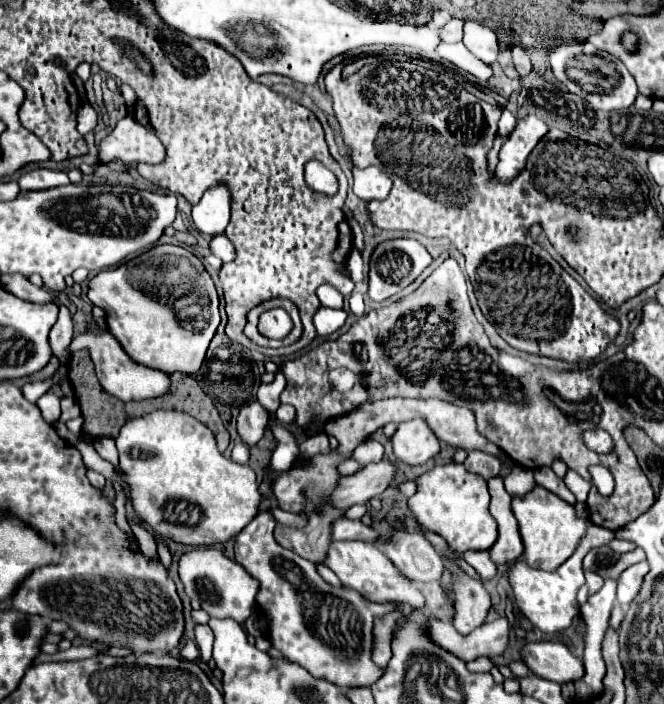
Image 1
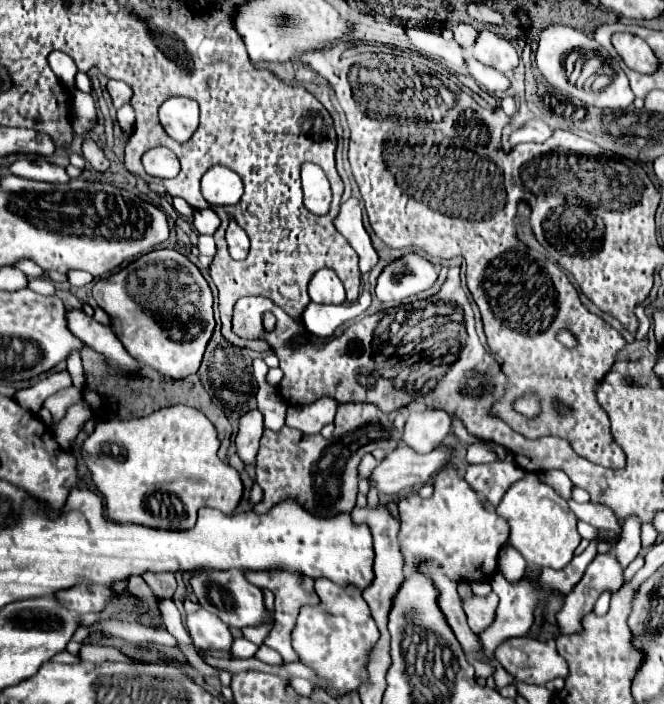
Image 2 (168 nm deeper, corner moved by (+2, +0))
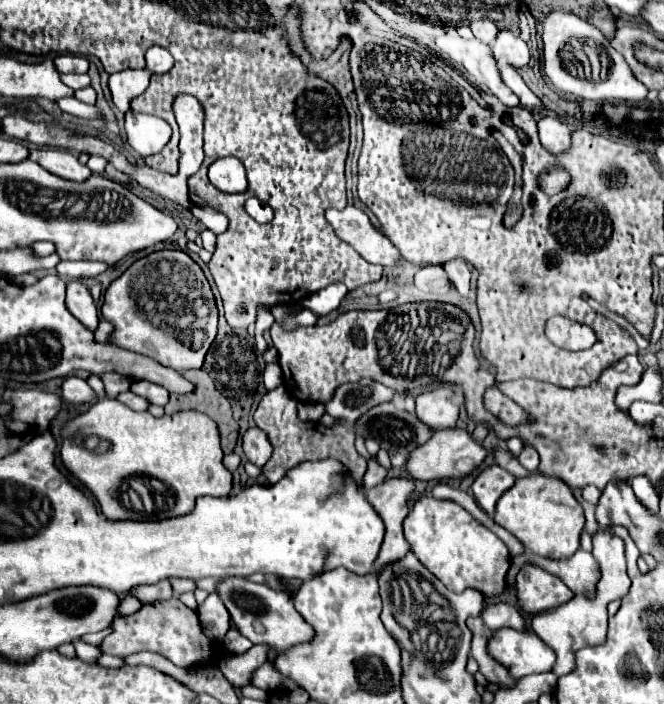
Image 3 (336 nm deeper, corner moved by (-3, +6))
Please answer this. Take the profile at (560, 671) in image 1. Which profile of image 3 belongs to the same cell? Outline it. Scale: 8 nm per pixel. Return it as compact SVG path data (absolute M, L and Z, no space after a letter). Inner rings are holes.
M498 629L488 641L488 651L496 661L508 667L514 679L546 673L556 663L556 653L532 631Z

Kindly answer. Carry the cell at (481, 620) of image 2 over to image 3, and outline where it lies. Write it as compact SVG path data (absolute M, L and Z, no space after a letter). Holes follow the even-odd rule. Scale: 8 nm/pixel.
M504 601L486 603L486 607L482 609L482 619L492 631L498 631L500 627L512 627L518 631L524 629L524 617L520 615L520 611Z

